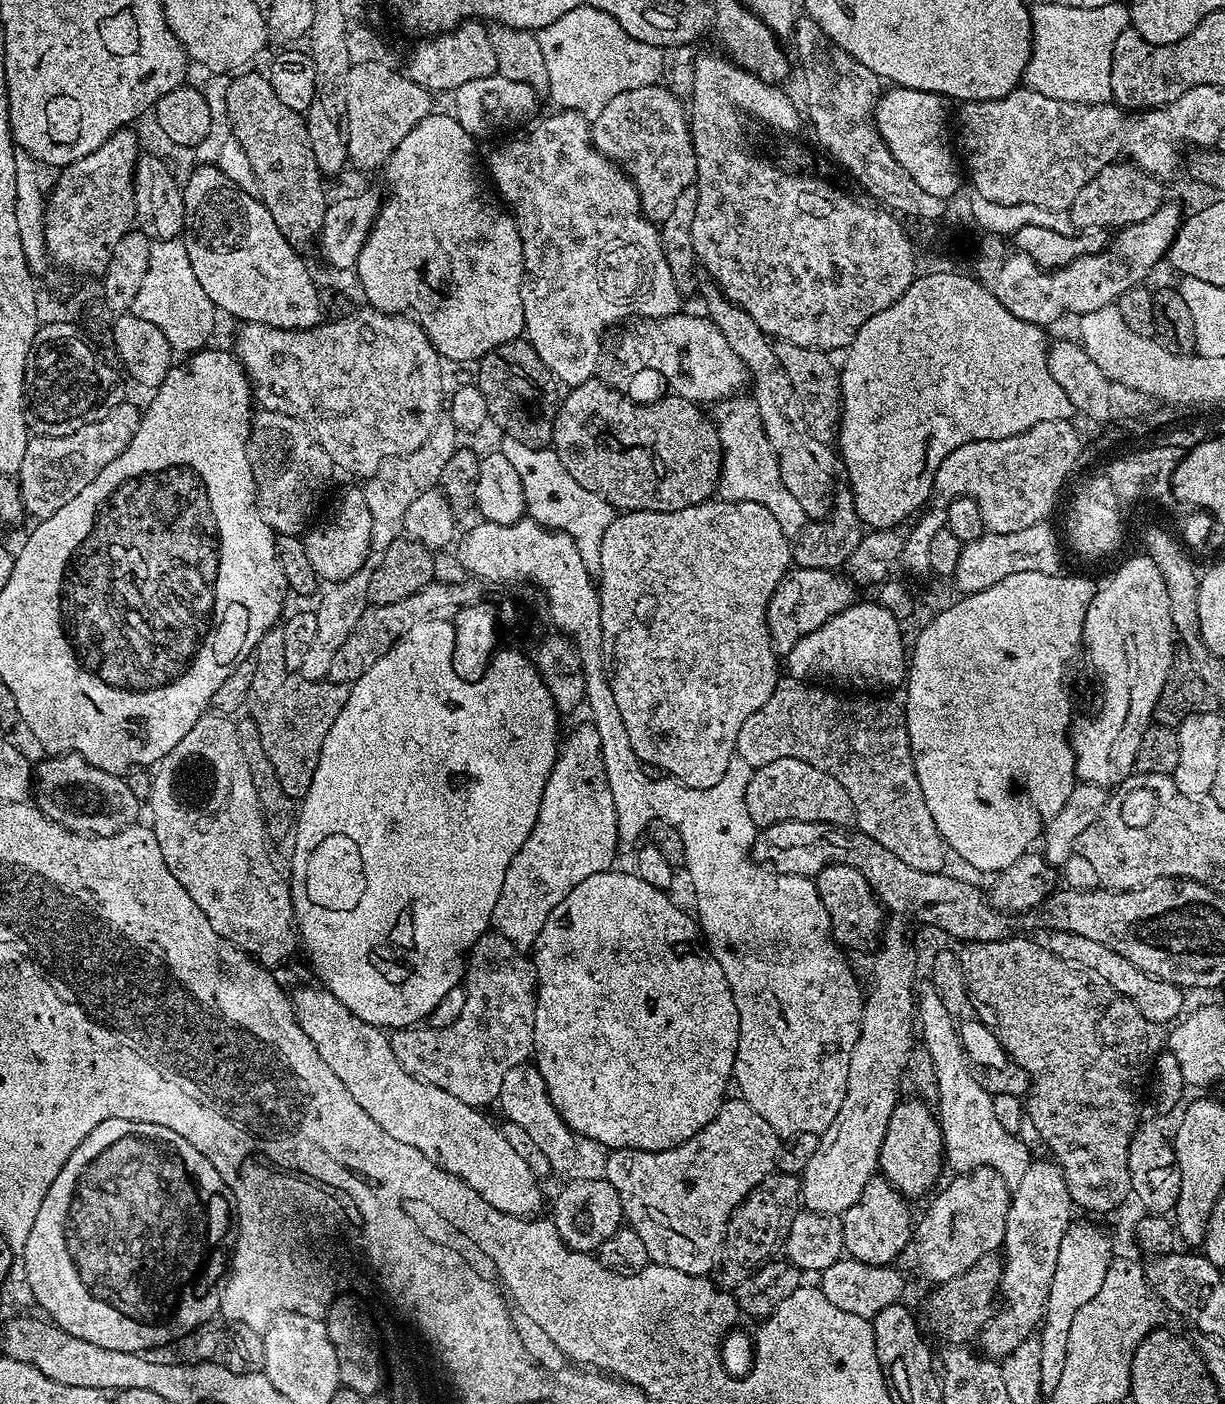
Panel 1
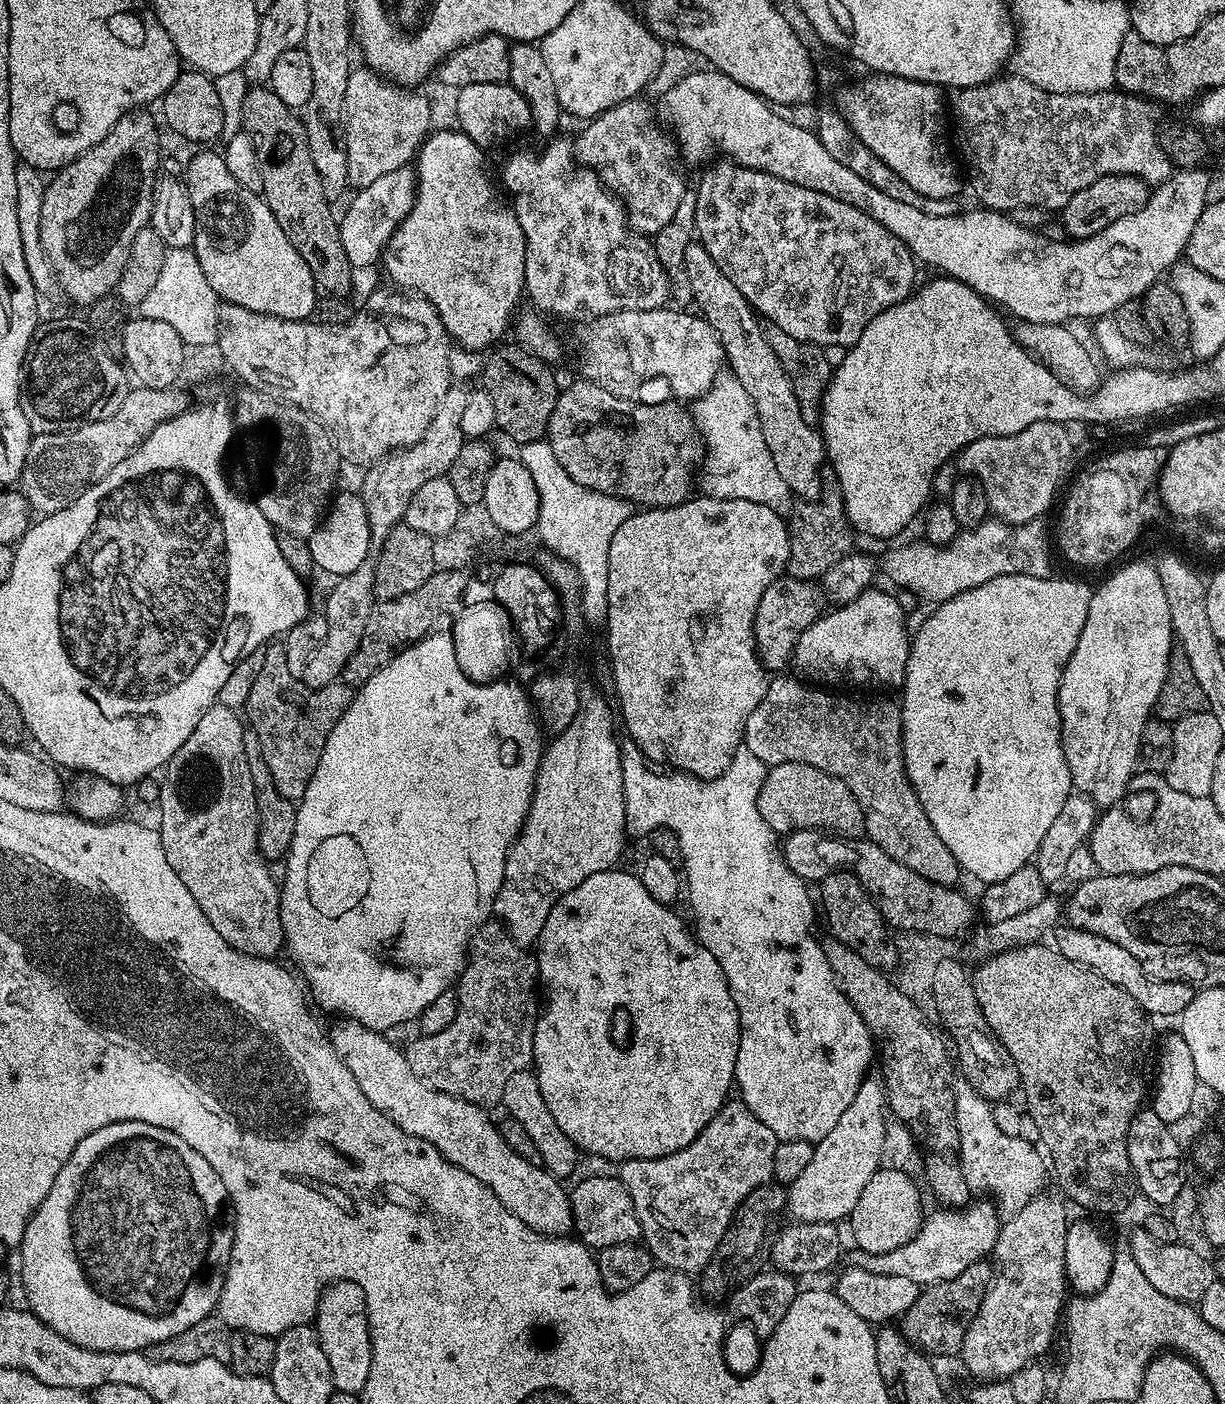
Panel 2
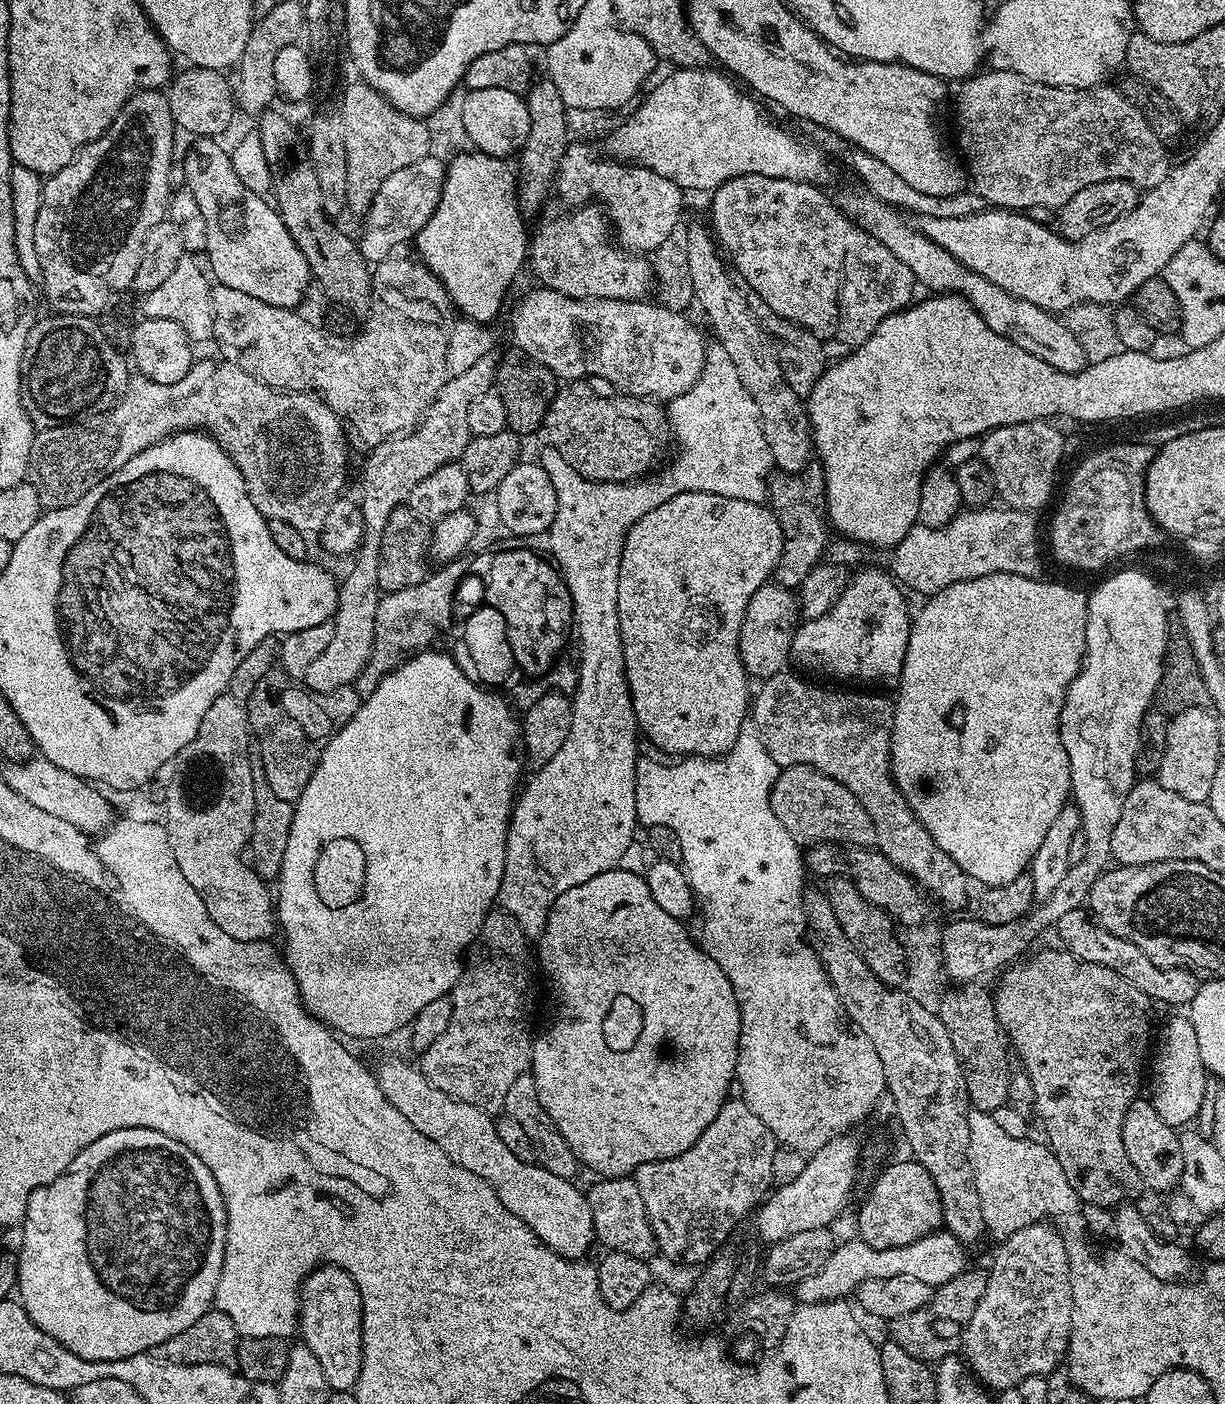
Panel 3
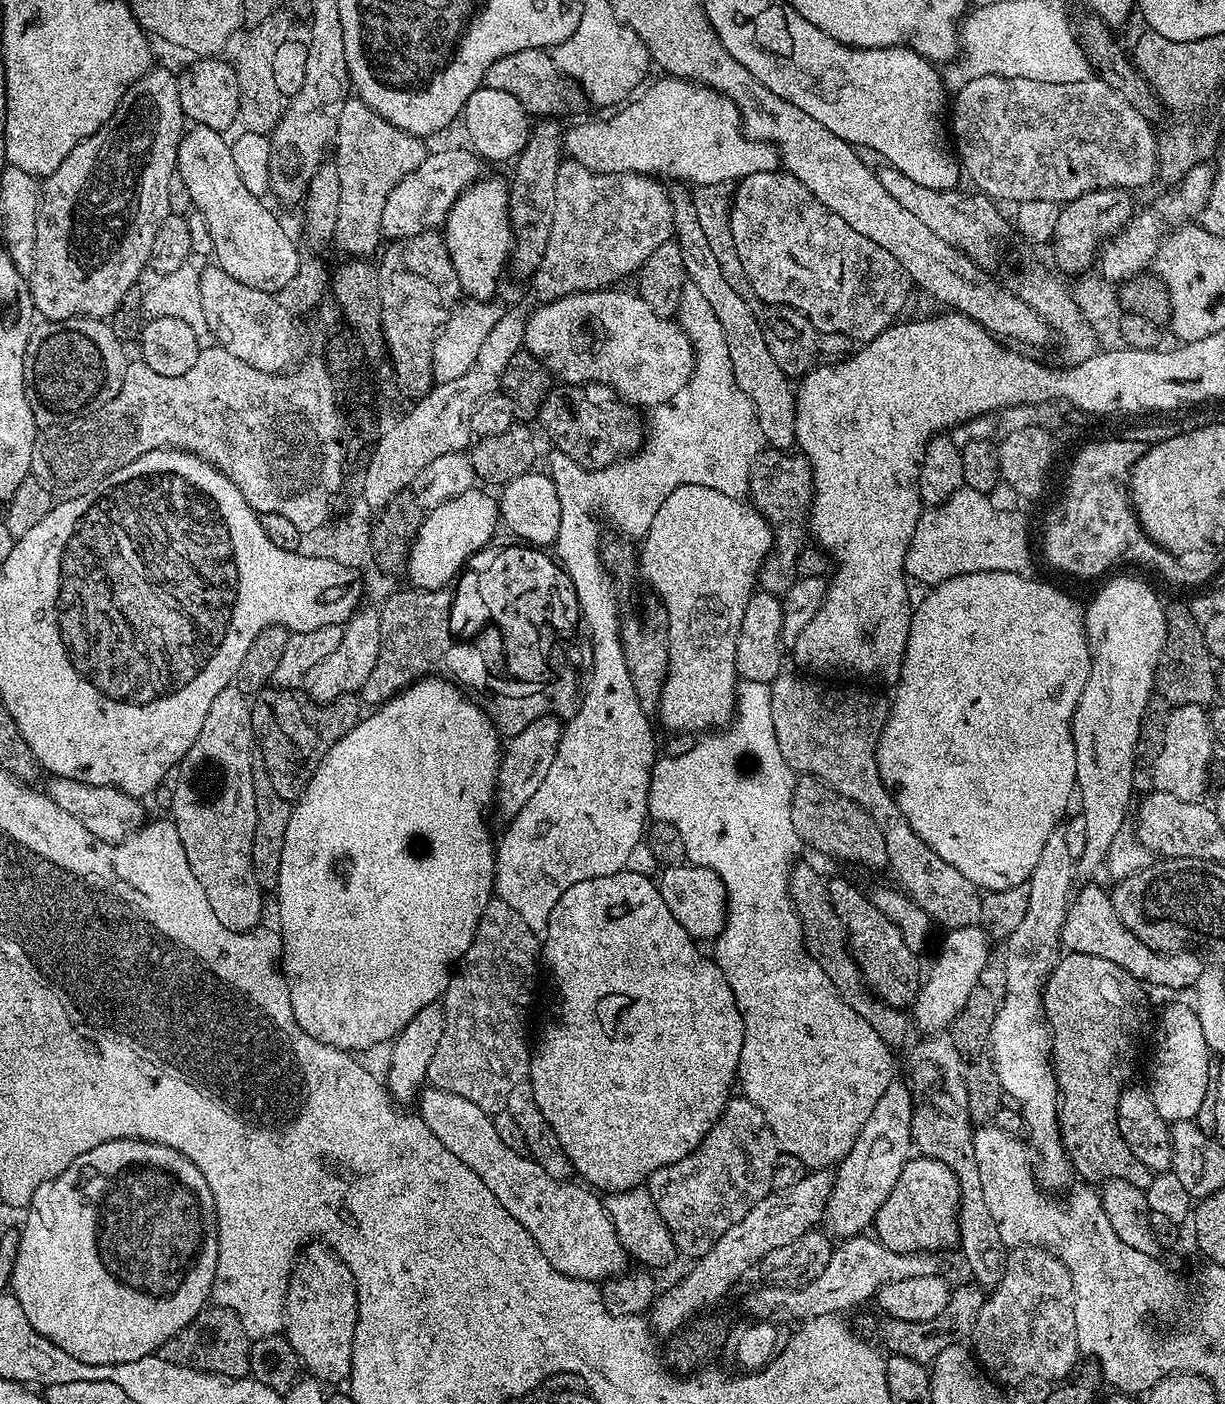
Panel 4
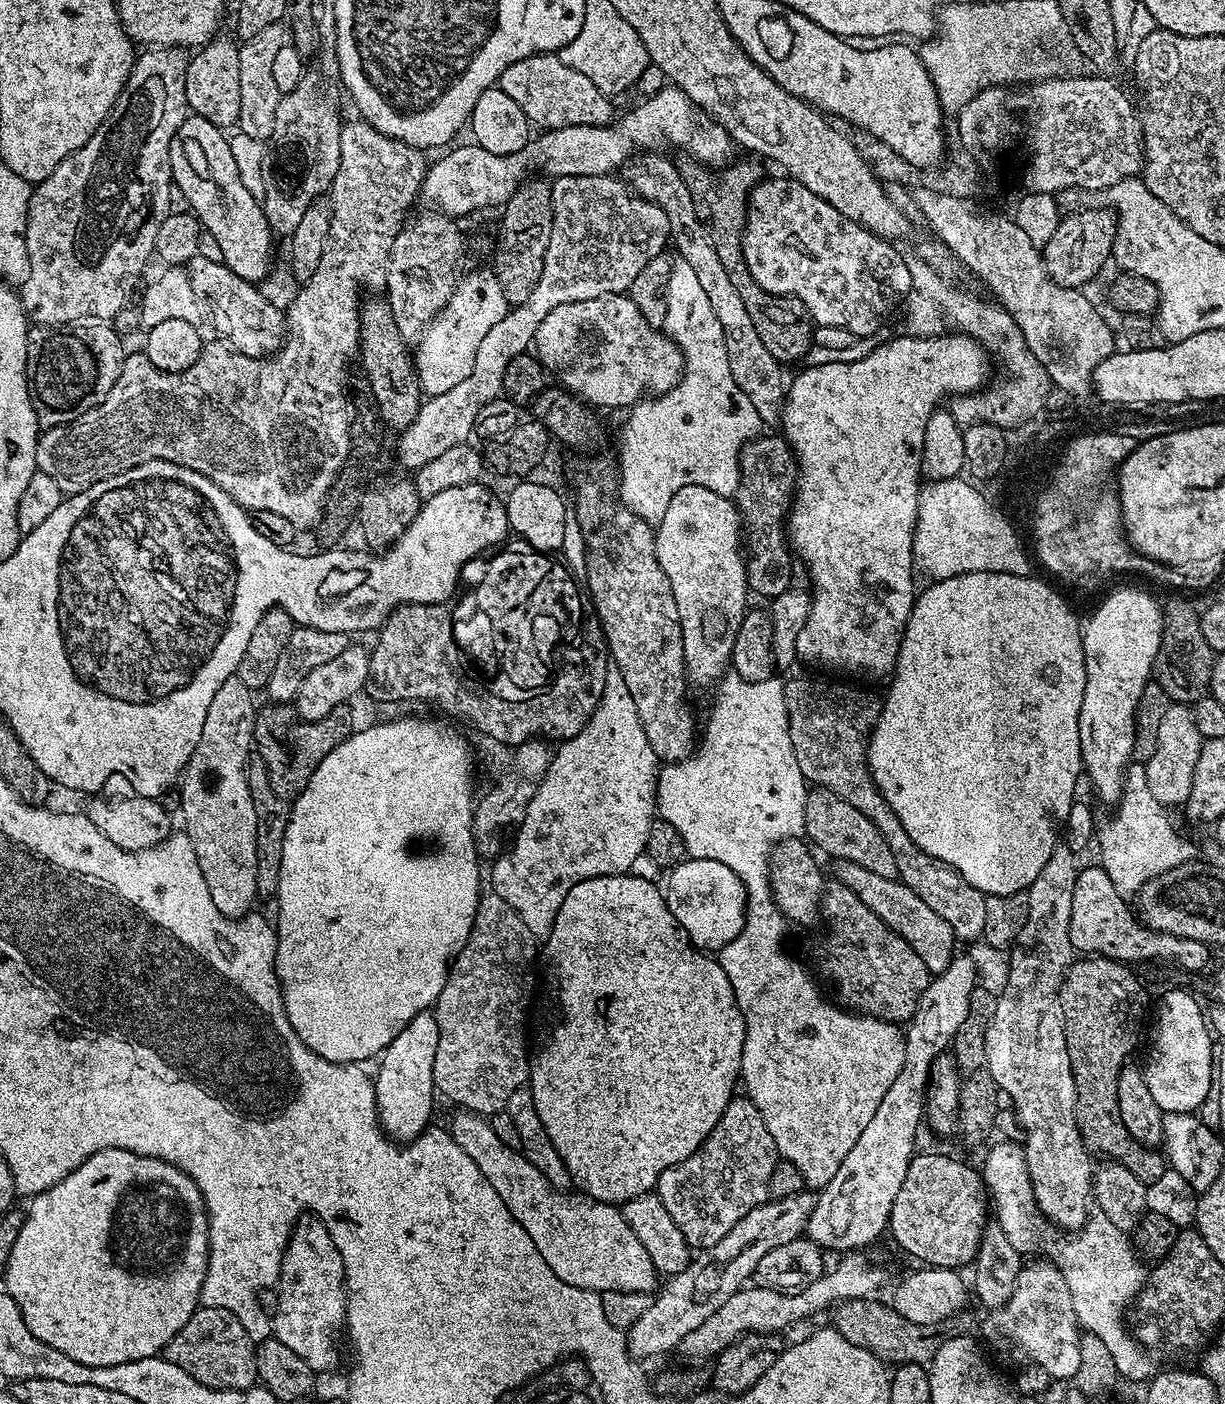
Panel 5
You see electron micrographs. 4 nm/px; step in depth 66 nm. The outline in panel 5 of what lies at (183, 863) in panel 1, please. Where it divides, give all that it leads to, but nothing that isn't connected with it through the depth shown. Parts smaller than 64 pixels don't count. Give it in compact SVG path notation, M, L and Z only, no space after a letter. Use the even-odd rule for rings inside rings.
M231 676L222 684L210 702L210 714L202 726L202 738L198 746L194 746L194 754L190 754L190 762L186 762L180 774L180 816L184 819L182 831L188 835L194 846L194 854L198 858L198 870L202 870L202 878L206 882L206 890L210 890L210 898L214 898L214 906L223 916L239 918L253 911L256 890L256 867L258 866L258 850L256 835L258 834L258 818L254 810L254 798L250 794L248 781L248 759L254 755L254 726L258 704L252 701L253 689L242 686L242 682Z

